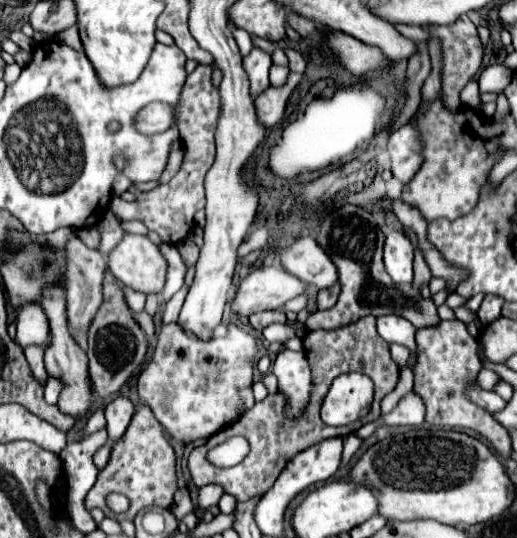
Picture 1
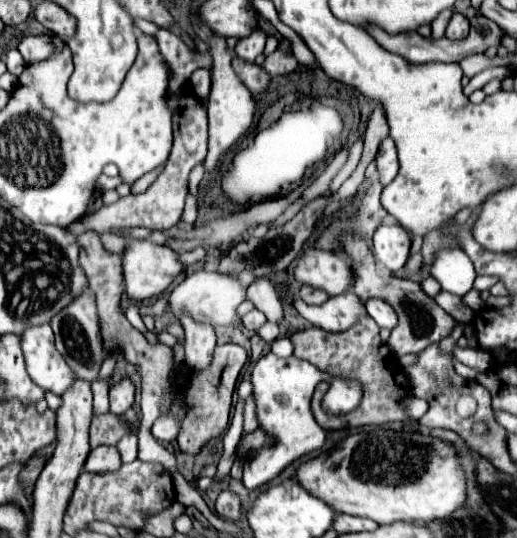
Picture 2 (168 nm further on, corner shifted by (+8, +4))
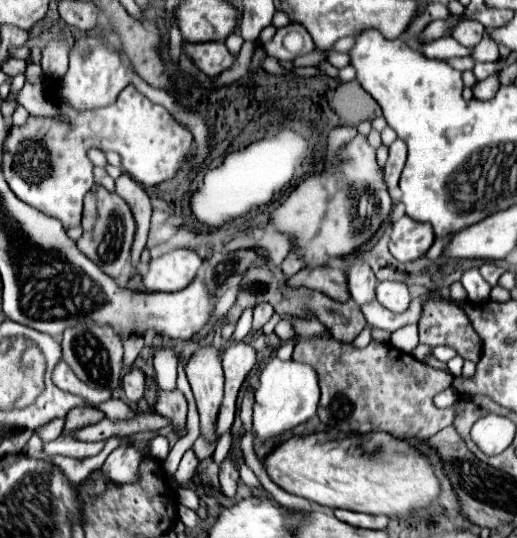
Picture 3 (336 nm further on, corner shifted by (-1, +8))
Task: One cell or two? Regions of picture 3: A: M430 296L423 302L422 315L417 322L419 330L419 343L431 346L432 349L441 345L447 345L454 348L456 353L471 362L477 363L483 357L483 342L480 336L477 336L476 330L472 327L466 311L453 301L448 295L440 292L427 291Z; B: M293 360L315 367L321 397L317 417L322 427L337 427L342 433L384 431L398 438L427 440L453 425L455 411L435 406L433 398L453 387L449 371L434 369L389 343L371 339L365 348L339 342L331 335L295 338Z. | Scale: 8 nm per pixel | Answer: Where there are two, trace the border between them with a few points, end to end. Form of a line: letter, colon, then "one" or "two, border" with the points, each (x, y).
A: one
B: one

